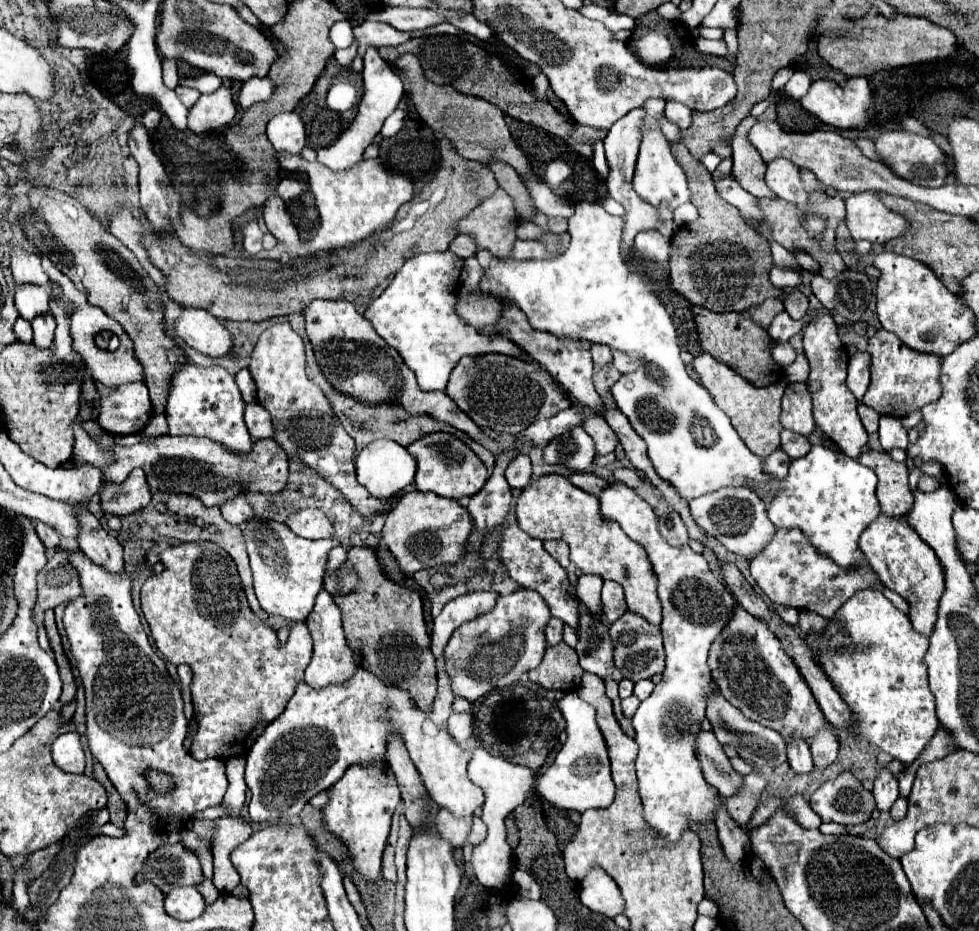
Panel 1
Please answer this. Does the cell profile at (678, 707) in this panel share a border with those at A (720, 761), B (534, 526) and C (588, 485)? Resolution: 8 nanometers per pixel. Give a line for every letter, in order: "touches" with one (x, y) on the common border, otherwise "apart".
A: touches (701, 769)
B: touches (644, 551)
C: touches (605, 489)

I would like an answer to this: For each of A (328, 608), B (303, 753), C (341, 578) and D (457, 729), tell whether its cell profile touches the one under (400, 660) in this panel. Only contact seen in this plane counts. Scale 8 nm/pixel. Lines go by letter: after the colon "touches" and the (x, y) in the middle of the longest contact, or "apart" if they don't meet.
A: touches (344, 632)
B: touches (405, 689)
C: touches (357, 583)
D: apart

